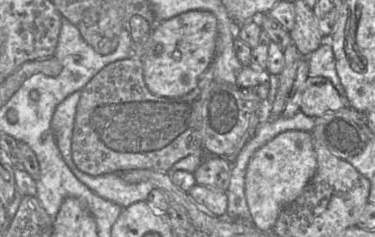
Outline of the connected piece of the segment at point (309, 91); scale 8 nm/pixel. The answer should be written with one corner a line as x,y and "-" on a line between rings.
308,77
301,86
299,111
307,116
315,118
345,107
349,107
346,97
327,78

